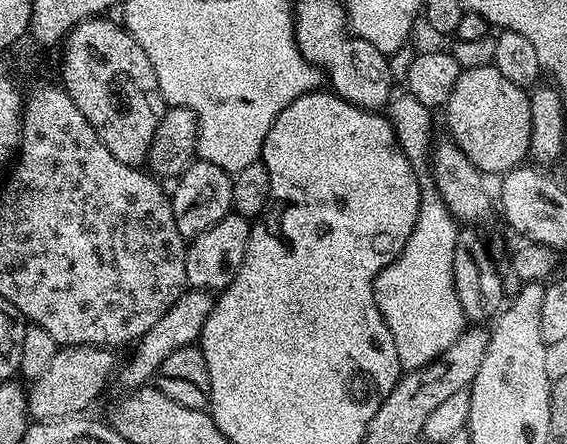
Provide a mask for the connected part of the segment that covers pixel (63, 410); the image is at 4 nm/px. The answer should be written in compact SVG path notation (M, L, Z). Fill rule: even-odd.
M65 346L57 349L54 360L47 365L46 372L38 376L35 381L27 387L28 412L37 422L53 422L59 418L74 418L85 413L84 410L104 389L108 381L113 381L118 370L116 362L117 351L107 346Z

